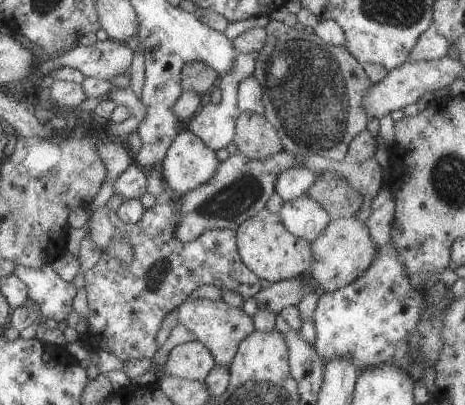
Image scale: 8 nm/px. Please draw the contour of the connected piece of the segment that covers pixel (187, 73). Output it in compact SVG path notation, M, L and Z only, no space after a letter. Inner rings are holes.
M191 61L179 68L177 77L183 91L193 90L204 98L213 88L213 84L217 80L217 73L204 62Z

